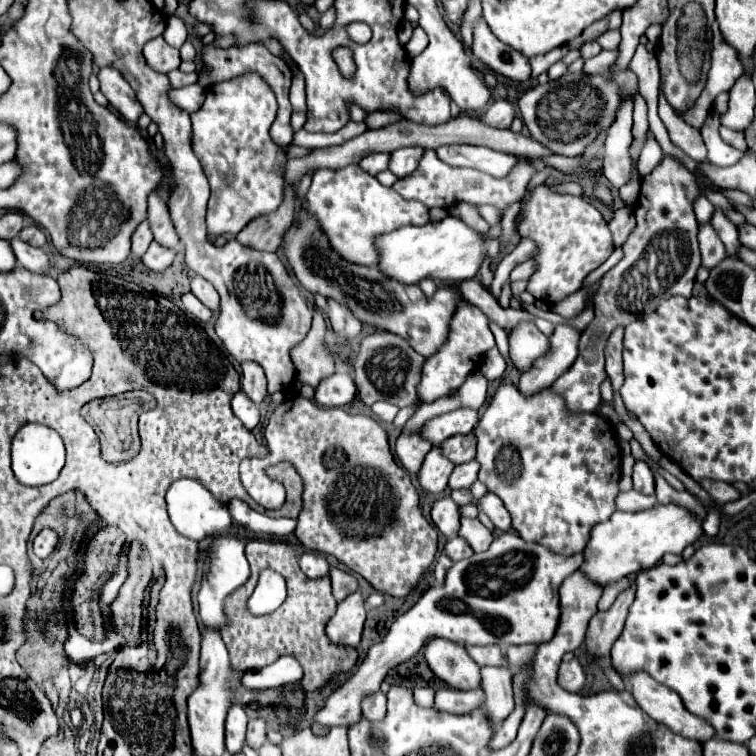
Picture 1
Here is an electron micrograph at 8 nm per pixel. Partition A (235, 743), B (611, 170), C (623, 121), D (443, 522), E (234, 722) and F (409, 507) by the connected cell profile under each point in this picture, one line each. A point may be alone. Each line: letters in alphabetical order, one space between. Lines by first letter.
A E
B C
D
F

